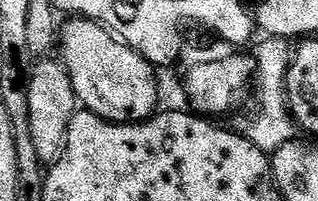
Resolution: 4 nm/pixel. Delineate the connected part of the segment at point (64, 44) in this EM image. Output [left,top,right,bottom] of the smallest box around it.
[58,18,160,123]

